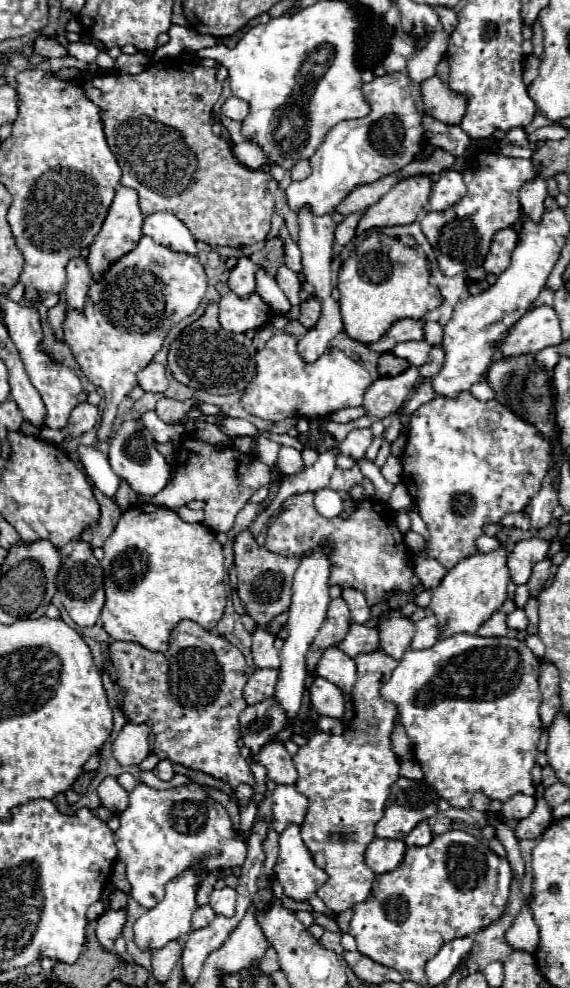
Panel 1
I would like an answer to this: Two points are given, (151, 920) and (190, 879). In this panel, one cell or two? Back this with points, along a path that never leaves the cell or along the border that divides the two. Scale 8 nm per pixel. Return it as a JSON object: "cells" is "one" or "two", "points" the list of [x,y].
{"cells":"one","points":[[171,899]]}

